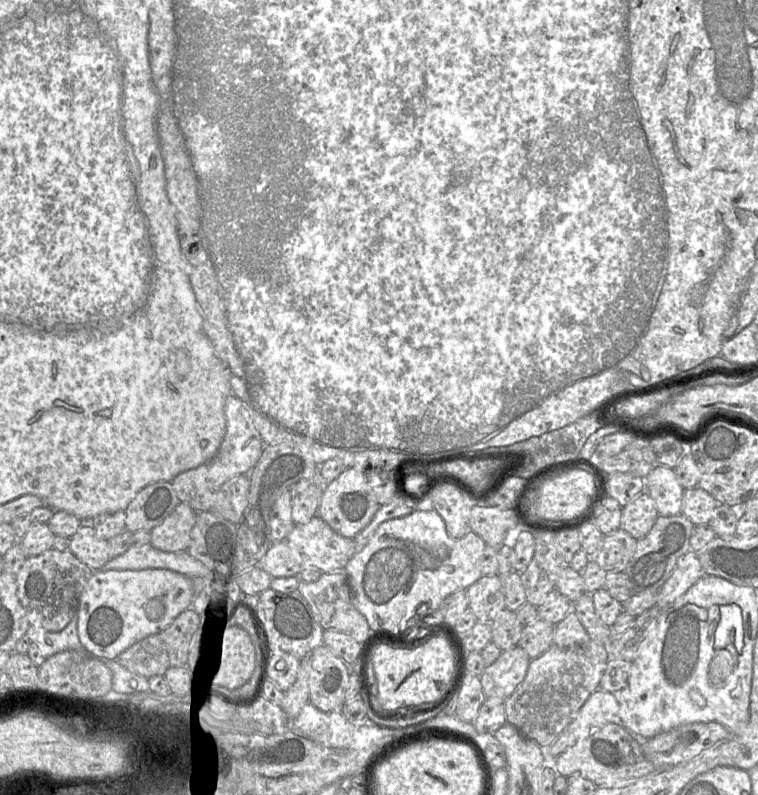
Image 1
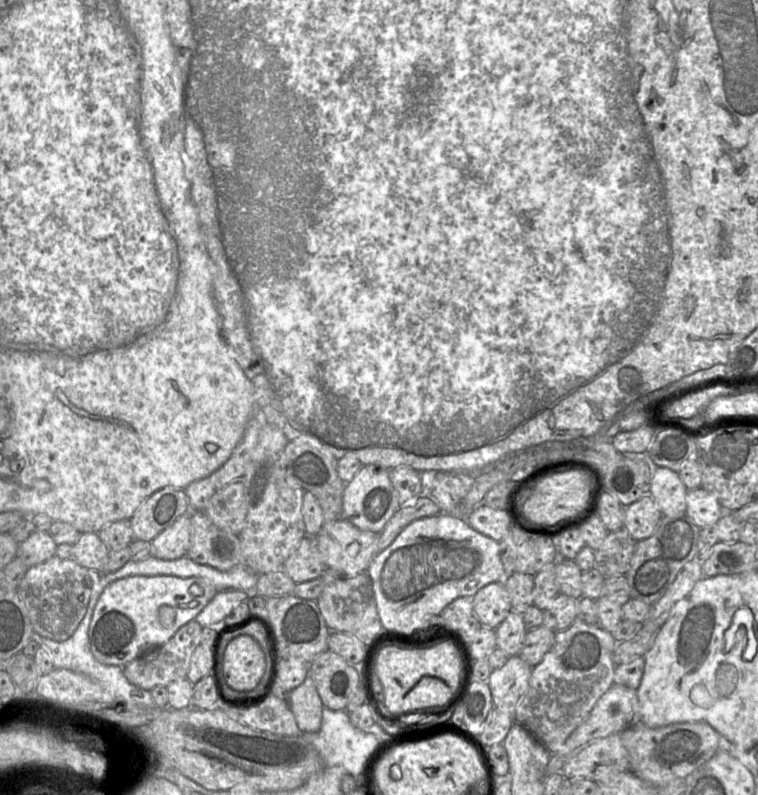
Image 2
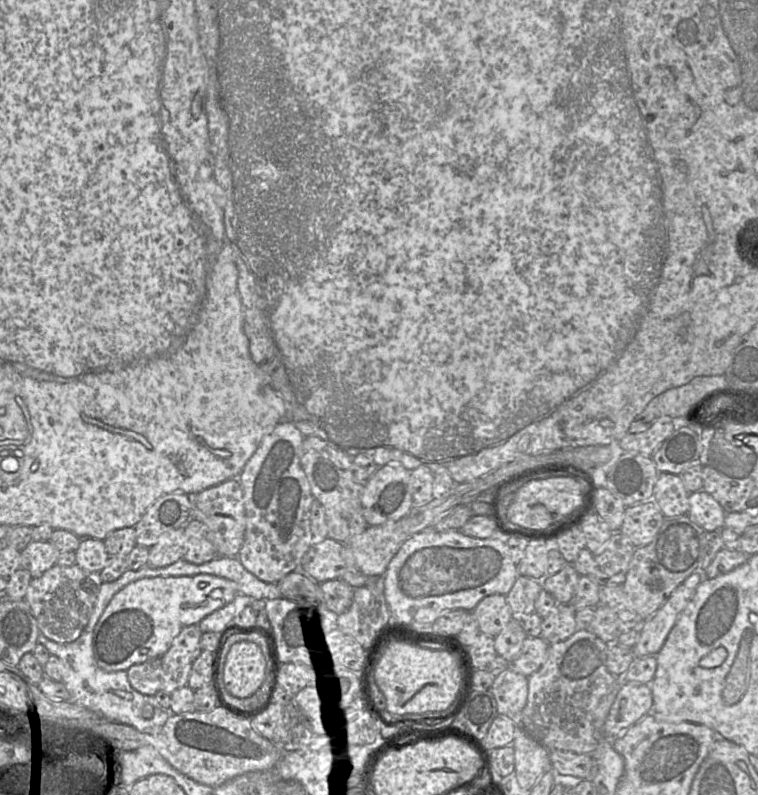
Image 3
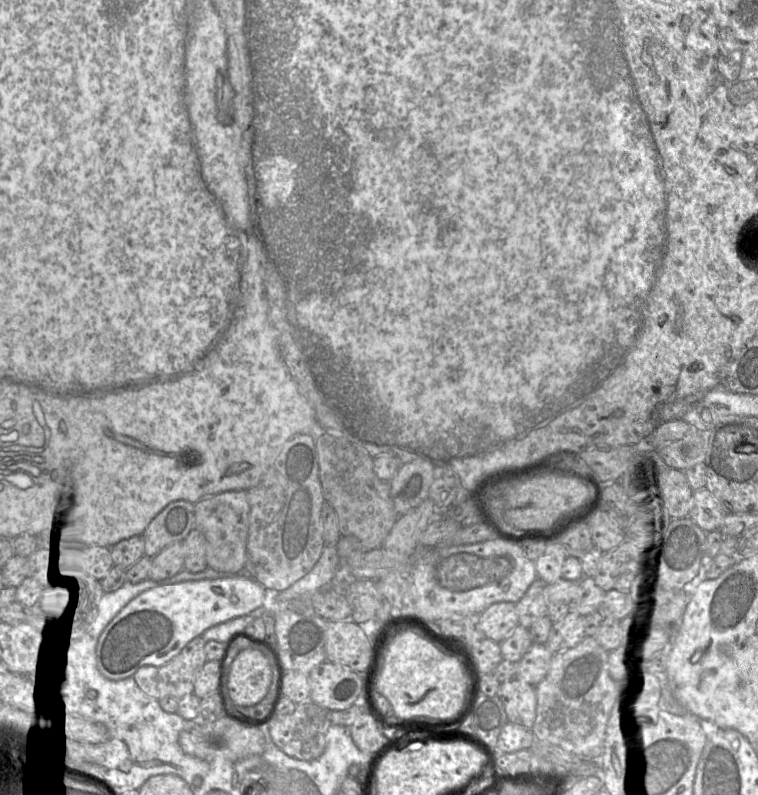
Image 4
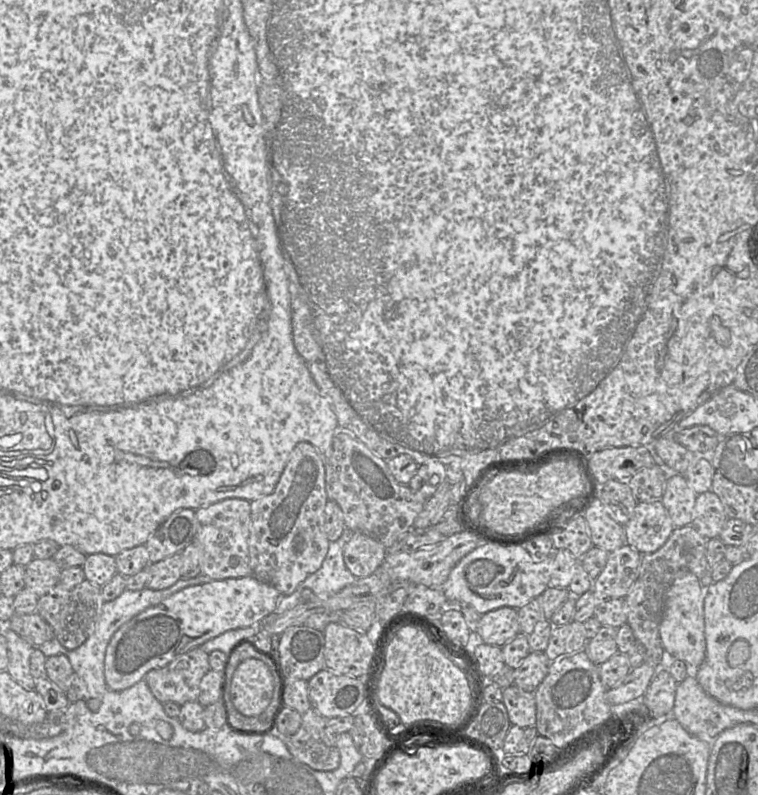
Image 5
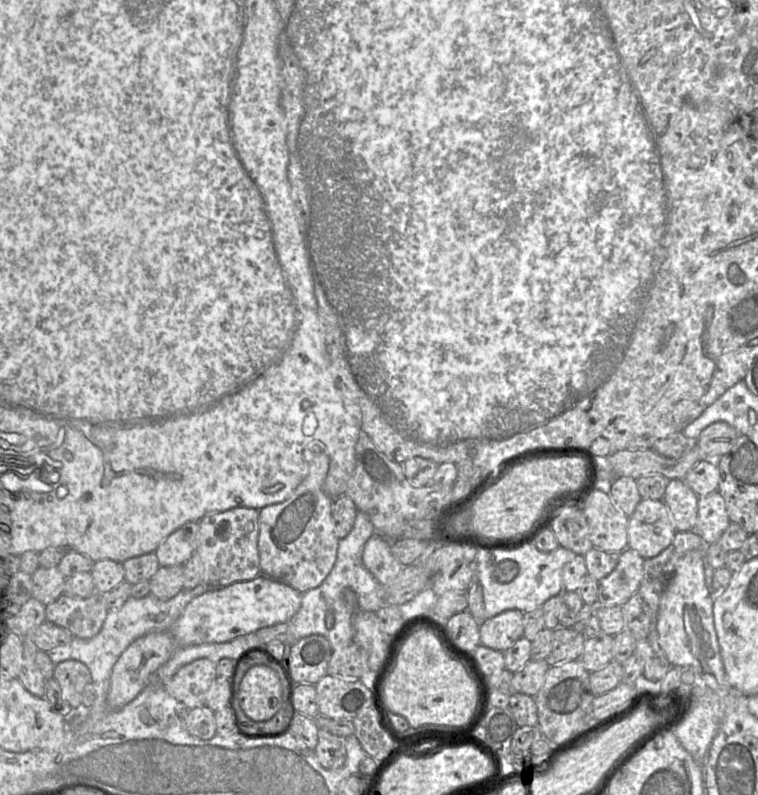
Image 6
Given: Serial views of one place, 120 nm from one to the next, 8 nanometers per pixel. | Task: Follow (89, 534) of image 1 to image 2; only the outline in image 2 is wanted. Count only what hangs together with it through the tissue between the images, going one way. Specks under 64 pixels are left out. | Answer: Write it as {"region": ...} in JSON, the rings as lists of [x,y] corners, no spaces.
{"region":[[[82,532],[78,541],[73,545],[72,558],[80,565],[102,574],[109,551],[98,532]]]}

